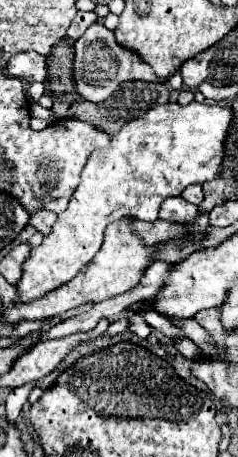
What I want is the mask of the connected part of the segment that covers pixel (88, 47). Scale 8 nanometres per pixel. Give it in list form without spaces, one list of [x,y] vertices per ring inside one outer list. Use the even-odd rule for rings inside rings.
[[[93,23],[83,33],[83,37],[73,43],[73,49],[75,49],[73,79],[75,79],[77,93],[91,103],[101,103],[107,97],[111,97],[111,93],[123,81],[159,81],[153,69],[147,63],[143,63],[137,53],[121,47],[115,41],[113,31],[109,31],[103,23]]]

